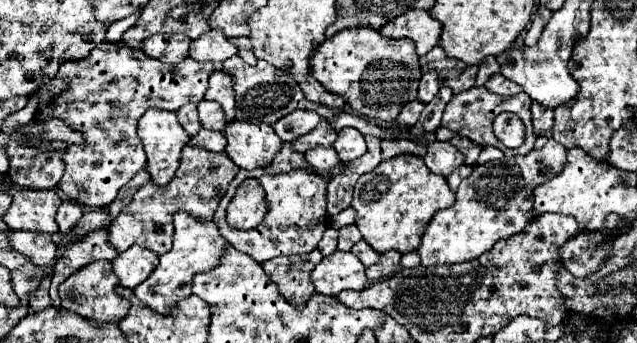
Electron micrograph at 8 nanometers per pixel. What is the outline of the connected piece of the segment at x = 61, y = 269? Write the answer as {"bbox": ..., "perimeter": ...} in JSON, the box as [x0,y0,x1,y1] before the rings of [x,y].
{"bbox":[49,228,117,306],"perimeter":[[[101,228],[81,240],[77,240],[75,244],[69,244],[63,252],[61,258],[57,258],[55,262],[55,272],[51,278],[51,288],[49,288],[49,296],[51,296],[51,306],[61,306],[59,296],[57,296],[57,288],[61,282],[65,282],[71,274],[75,274],[77,270],[81,270],[83,266],[97,262],[97,260],[113,260],[117,256],[117,252],[111,248],[111,244],[107,242],[107,228]]]}

